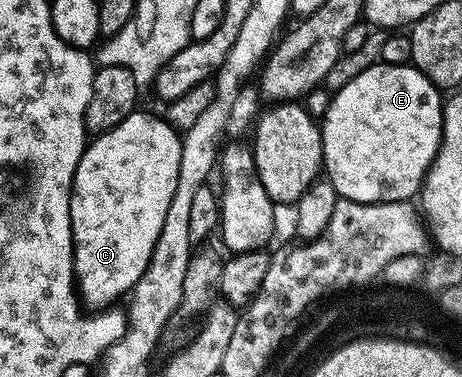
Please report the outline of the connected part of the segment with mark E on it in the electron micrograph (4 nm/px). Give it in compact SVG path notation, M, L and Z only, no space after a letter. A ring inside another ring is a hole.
M378 62L363 70L363 74L355 74L347 86L343 86L338 92L332 93L333 101L327 110L325 119L320 121L321 126L321 145L323 146L324 175L335 186L338 197L342 200L354 200L355 202L395 202L396 200L412 201L421 191L421 184L425 181L425 174L433 164L435 154L441 145L441 131L443 130L443 96L437 87L423 75L418 68L408 64L386 64Z

